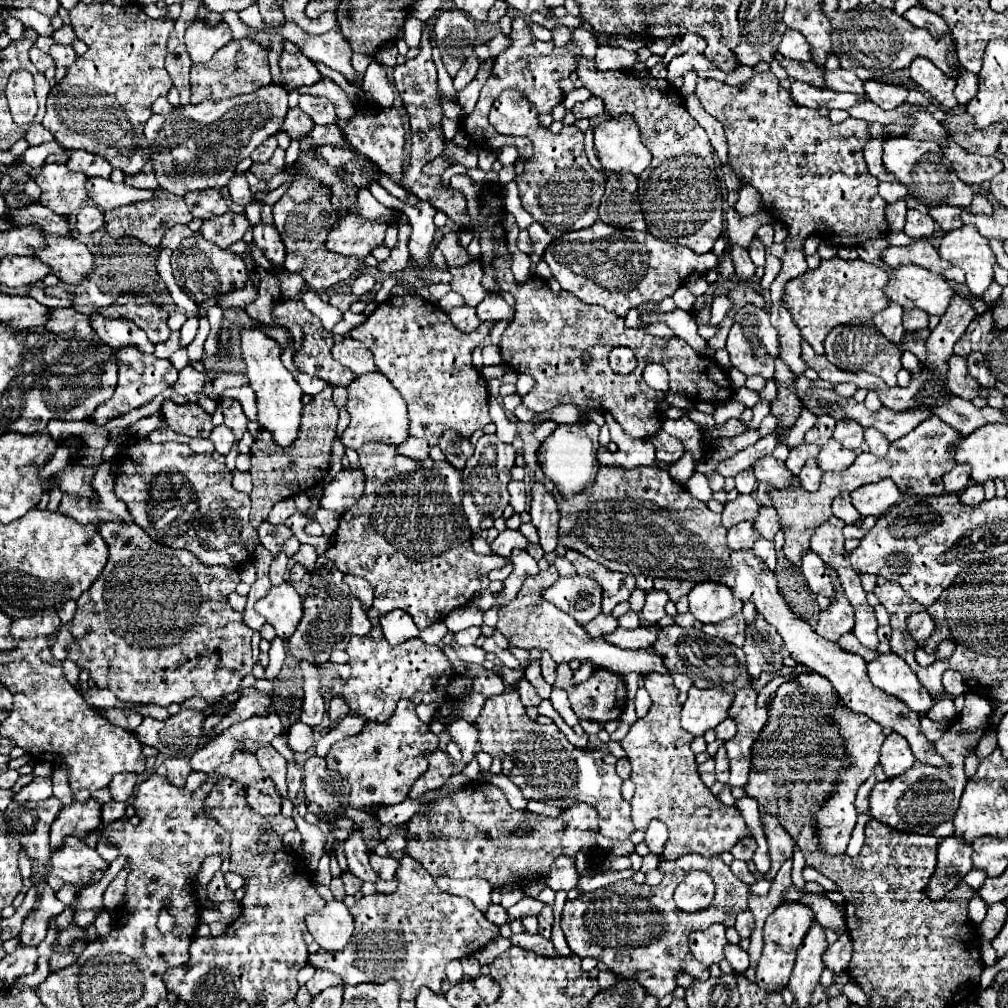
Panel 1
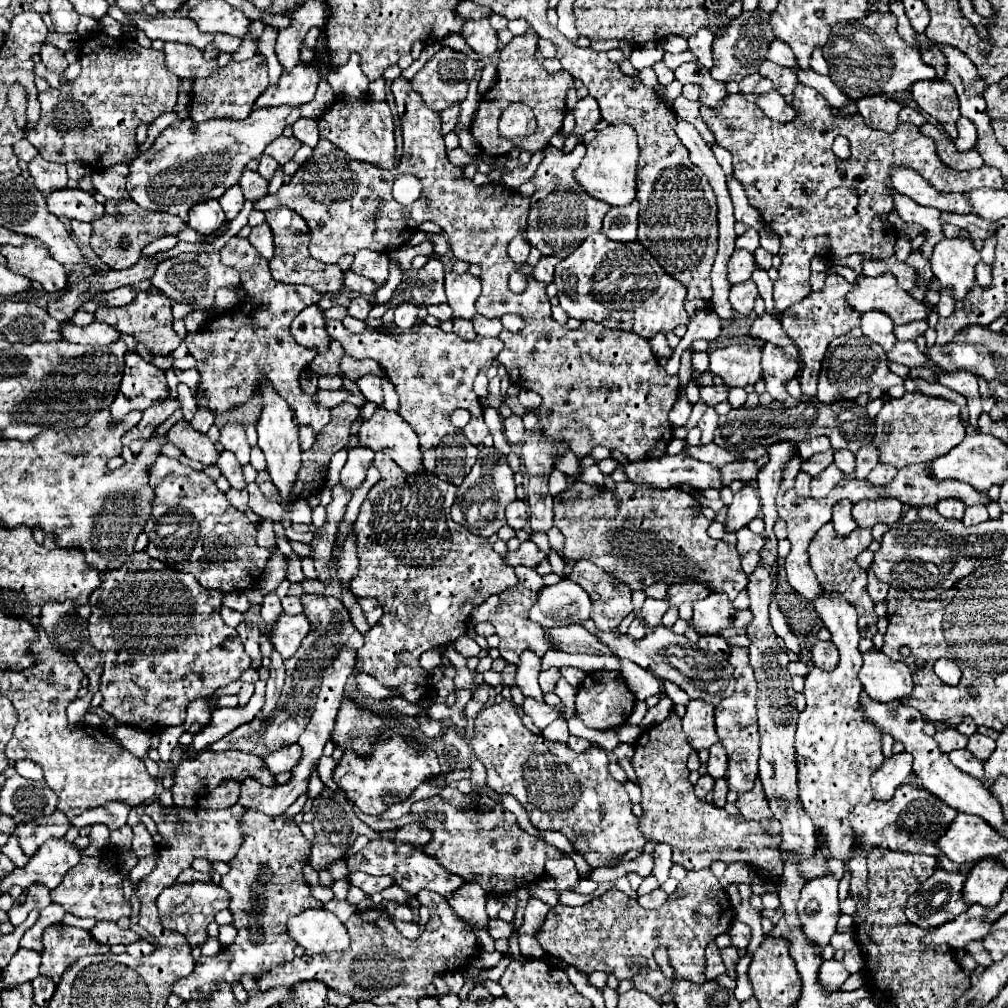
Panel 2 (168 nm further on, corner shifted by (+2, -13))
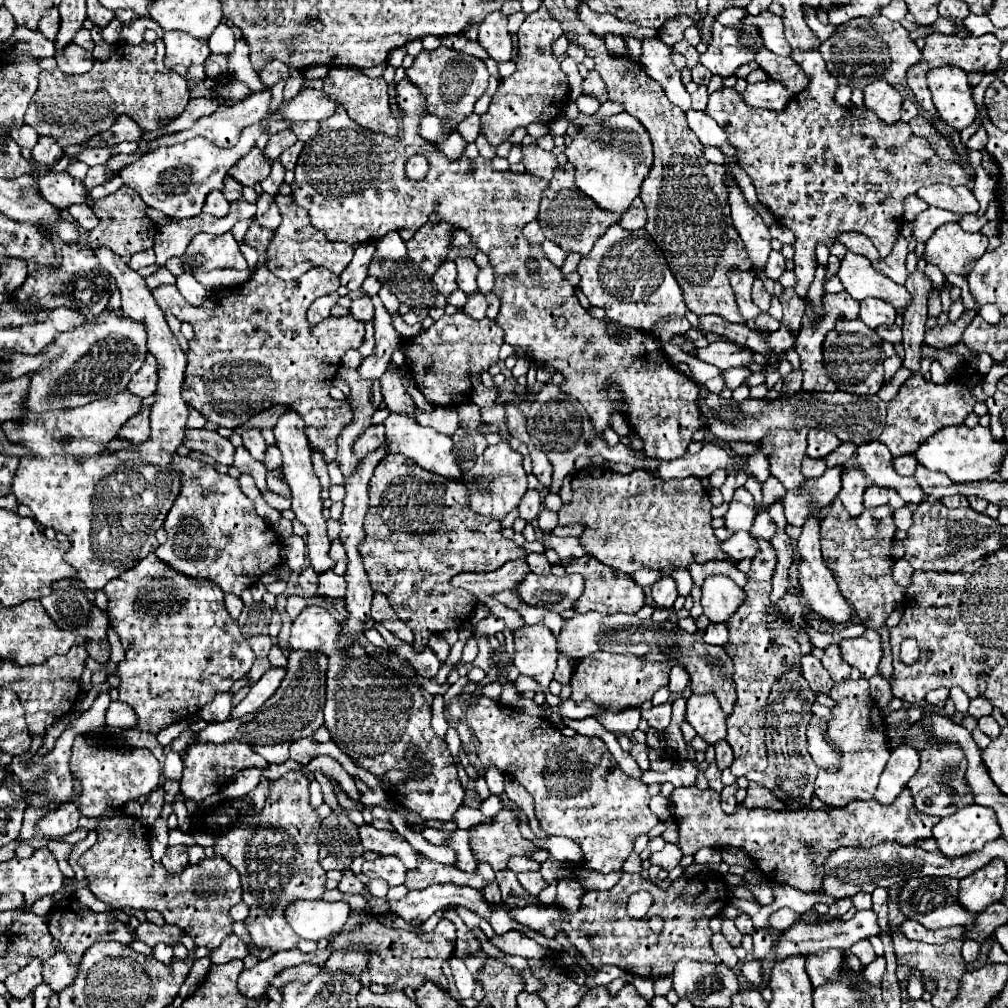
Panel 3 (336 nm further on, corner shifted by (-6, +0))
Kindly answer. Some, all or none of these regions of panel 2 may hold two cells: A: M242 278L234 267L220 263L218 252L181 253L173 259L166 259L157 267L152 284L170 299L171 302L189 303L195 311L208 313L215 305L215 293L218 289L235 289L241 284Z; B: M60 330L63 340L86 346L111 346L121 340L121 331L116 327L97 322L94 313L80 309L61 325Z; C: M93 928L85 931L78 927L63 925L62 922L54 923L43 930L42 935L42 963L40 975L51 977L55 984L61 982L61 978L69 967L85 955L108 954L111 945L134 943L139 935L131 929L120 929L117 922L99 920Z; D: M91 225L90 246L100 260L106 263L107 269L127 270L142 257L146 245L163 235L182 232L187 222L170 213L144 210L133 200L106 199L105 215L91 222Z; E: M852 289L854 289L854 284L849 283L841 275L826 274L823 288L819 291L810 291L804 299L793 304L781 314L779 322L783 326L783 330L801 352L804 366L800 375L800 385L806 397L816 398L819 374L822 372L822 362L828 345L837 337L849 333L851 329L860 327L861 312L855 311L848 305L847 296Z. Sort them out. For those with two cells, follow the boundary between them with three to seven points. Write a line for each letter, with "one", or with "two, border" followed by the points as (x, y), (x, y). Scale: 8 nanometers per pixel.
A: one
B: two, border (94, 321), (86, 325), (67, 323)
C: two, border (88, 930), (90, 936), (96, 942), (109, 946)
D: one
E: one

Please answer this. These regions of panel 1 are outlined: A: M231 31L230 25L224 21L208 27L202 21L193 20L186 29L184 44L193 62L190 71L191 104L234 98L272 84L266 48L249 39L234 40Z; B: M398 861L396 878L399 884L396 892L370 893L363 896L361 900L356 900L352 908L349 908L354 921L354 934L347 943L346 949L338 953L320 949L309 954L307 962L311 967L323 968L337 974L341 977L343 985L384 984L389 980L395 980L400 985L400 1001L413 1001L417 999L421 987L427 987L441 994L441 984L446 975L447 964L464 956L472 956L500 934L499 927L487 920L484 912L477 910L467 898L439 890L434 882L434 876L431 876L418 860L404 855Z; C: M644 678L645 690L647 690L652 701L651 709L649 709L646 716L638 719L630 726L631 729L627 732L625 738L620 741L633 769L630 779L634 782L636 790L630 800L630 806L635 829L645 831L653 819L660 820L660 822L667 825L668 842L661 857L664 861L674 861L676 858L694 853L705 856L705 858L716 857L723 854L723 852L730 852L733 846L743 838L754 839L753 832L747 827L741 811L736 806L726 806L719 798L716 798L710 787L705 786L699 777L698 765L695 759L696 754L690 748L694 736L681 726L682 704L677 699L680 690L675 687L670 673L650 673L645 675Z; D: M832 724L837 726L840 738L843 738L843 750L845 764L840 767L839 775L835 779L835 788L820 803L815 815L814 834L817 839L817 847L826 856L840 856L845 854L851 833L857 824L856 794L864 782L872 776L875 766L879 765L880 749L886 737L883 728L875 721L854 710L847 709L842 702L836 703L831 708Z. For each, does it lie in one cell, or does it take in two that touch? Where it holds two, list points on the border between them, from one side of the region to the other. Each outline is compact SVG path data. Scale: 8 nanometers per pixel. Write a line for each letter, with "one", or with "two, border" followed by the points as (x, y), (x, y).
A: two, border (233, 40), (231, 39), (223, 45), (209, 61), (193, 63)
B: one
C: one
D: one

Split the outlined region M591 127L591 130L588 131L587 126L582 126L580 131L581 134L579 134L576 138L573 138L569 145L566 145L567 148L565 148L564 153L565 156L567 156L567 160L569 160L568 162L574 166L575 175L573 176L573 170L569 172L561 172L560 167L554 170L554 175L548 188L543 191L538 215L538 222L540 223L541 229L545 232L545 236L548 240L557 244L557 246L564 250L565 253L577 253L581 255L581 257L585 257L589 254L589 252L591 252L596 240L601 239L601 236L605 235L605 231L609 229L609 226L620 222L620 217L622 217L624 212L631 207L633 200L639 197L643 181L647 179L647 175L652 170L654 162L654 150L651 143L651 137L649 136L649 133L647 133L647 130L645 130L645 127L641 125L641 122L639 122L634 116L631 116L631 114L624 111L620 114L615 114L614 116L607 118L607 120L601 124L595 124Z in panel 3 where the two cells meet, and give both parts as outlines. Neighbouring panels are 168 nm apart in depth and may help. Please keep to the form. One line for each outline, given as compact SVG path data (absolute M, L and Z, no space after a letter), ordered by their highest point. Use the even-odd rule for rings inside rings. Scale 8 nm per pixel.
M625 111L591 127L591 130L588 131L587 126L582 126L581 134L573 138L570 144L566 145L567 148L564 151L567 160L569 160L568 162L574 166L575 187L581 190L585 196L591 198L591 201L598 206L598 209L622 217L624 212L631 207L633 200L639 197L643 181L647 179L647 175L652 170L654 150L651 137L645 127L641 125L641 122Z
M559 167L554 170L548 188L543 191L538 222L546 238L557 244L565 253L577 253L585 257L591 252L596 240L605 235L609 226L620 222L620 217L618 214L606 213L606 210L598 209L591 198L575 187L573 170L561 172Z

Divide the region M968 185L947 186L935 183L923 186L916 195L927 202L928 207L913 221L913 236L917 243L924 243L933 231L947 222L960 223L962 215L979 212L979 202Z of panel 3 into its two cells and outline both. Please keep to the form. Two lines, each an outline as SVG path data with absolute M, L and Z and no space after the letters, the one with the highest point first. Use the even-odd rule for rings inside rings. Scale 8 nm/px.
M935 183L923 186L916 195L927 202L928 206L936 206L950 213L959 215L976 215L979 212L979 202L968 185L947 186Z
M928 206L923 212L920 212L913 221L913 236L917 243L924 243L931 237L933 231L947 222L960 223L962 215L950 213L936 206Z

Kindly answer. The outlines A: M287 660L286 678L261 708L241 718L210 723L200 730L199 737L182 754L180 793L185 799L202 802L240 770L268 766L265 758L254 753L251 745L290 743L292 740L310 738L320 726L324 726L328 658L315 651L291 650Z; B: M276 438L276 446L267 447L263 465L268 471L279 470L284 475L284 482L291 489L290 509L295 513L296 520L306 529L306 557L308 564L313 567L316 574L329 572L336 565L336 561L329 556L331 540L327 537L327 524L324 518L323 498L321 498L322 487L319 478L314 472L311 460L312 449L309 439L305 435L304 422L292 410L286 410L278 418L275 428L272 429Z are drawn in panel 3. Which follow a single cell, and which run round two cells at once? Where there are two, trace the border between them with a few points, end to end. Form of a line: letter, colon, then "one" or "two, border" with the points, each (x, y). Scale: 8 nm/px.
A: two, border (195, 742), (221, 742), (228, 739), (238, 739), (250, 745)
B: two, border (276, 445), (281, 455), (282, 471)

